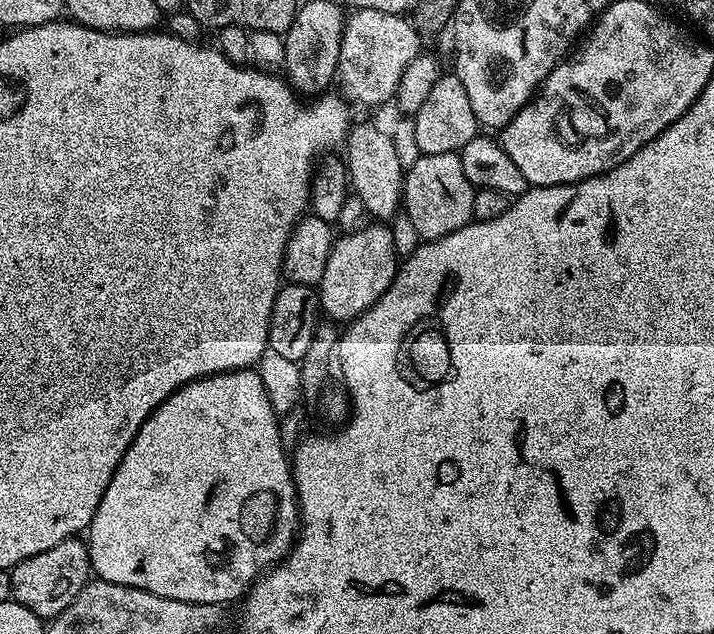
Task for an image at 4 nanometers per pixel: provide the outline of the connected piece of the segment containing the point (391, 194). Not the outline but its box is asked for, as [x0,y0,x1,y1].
[346,123,406,222]

